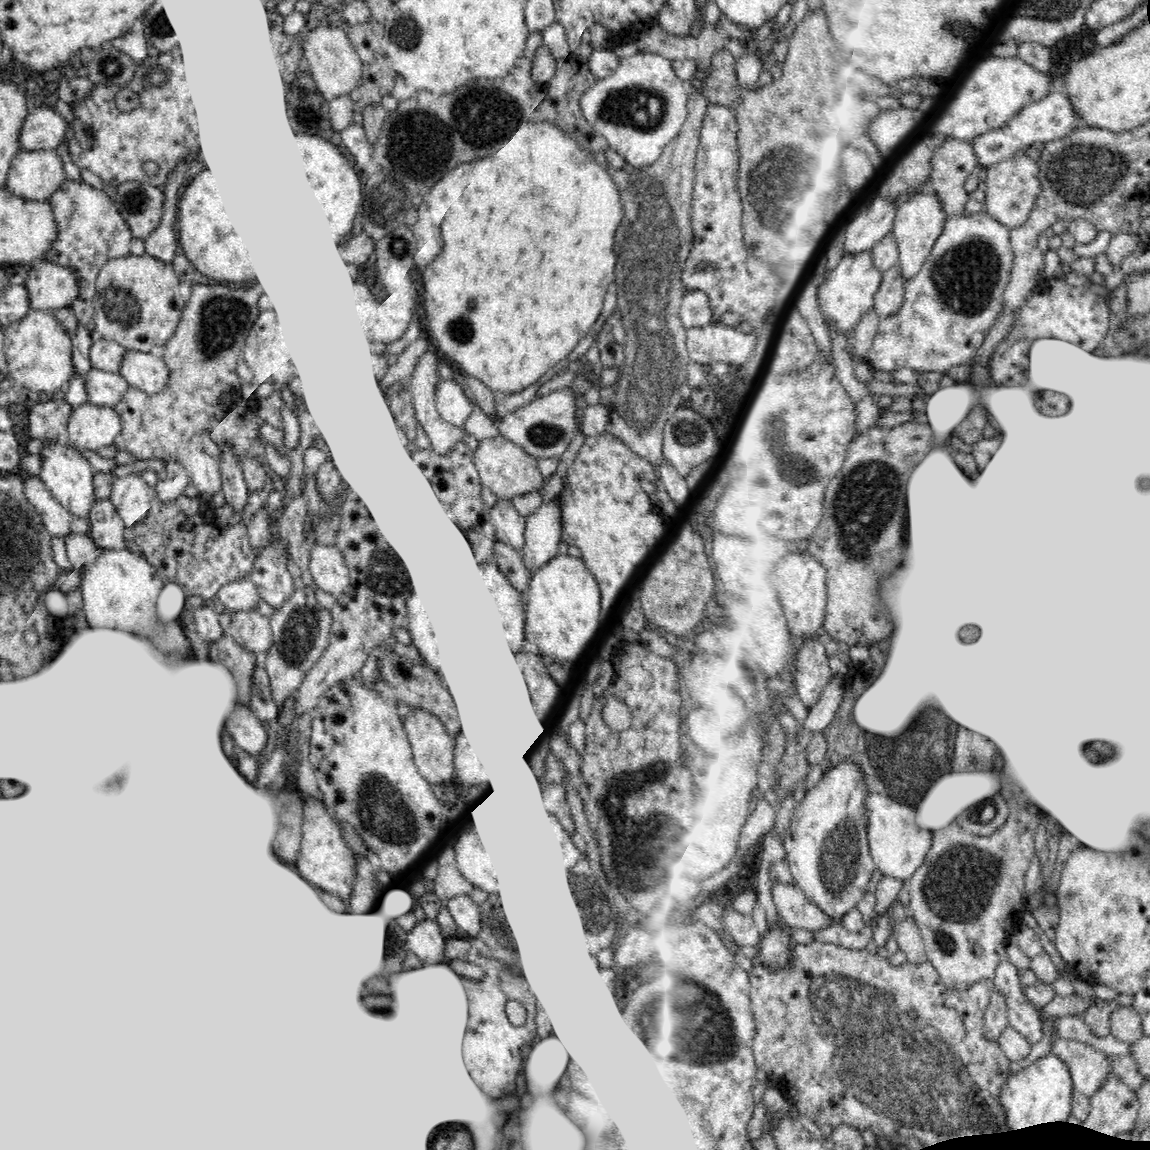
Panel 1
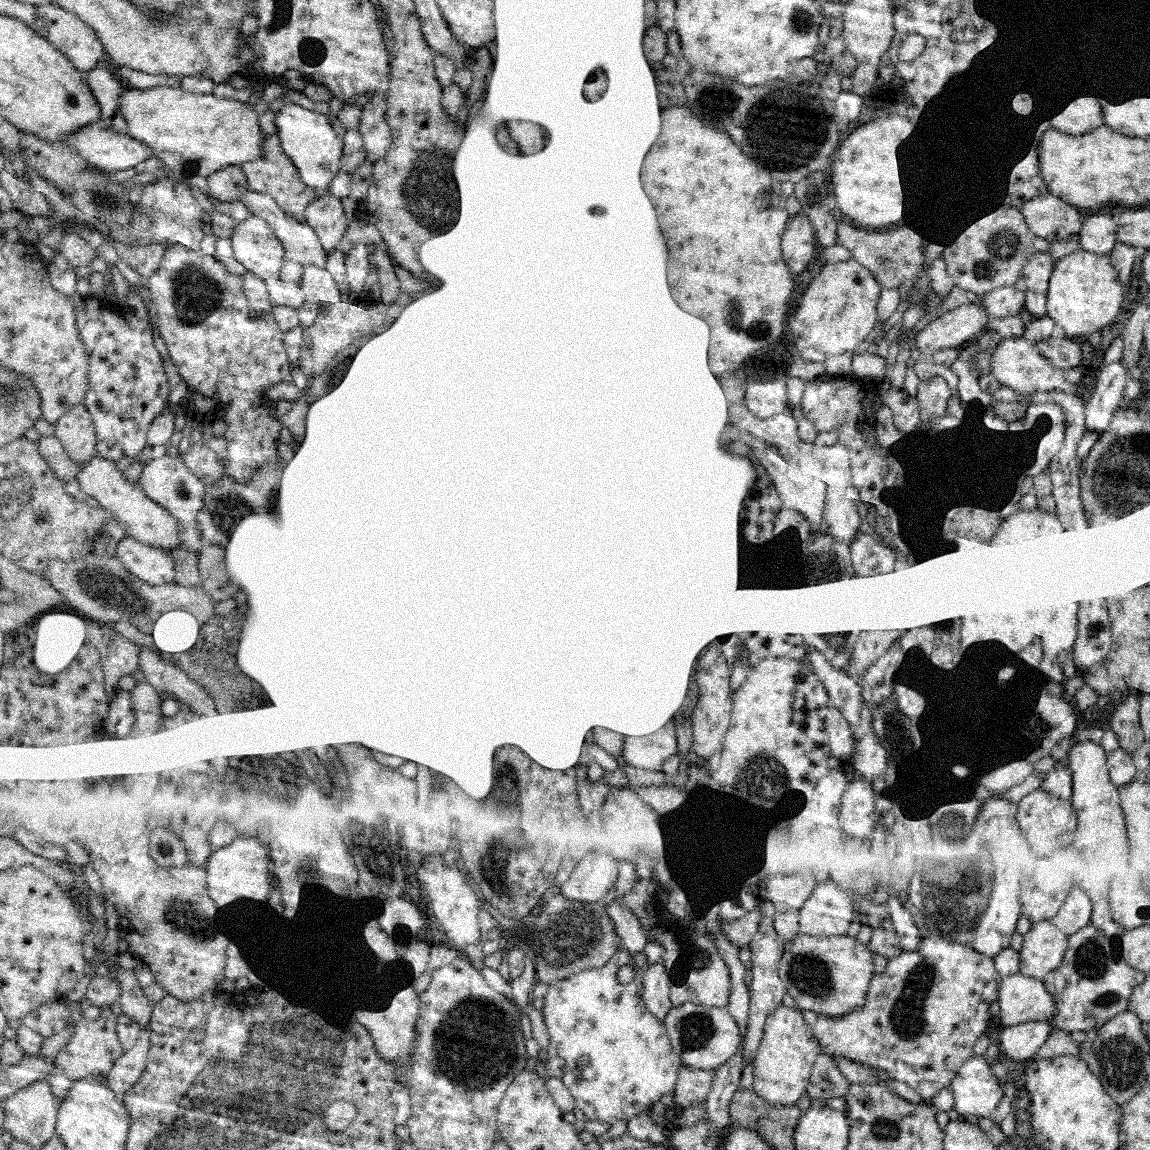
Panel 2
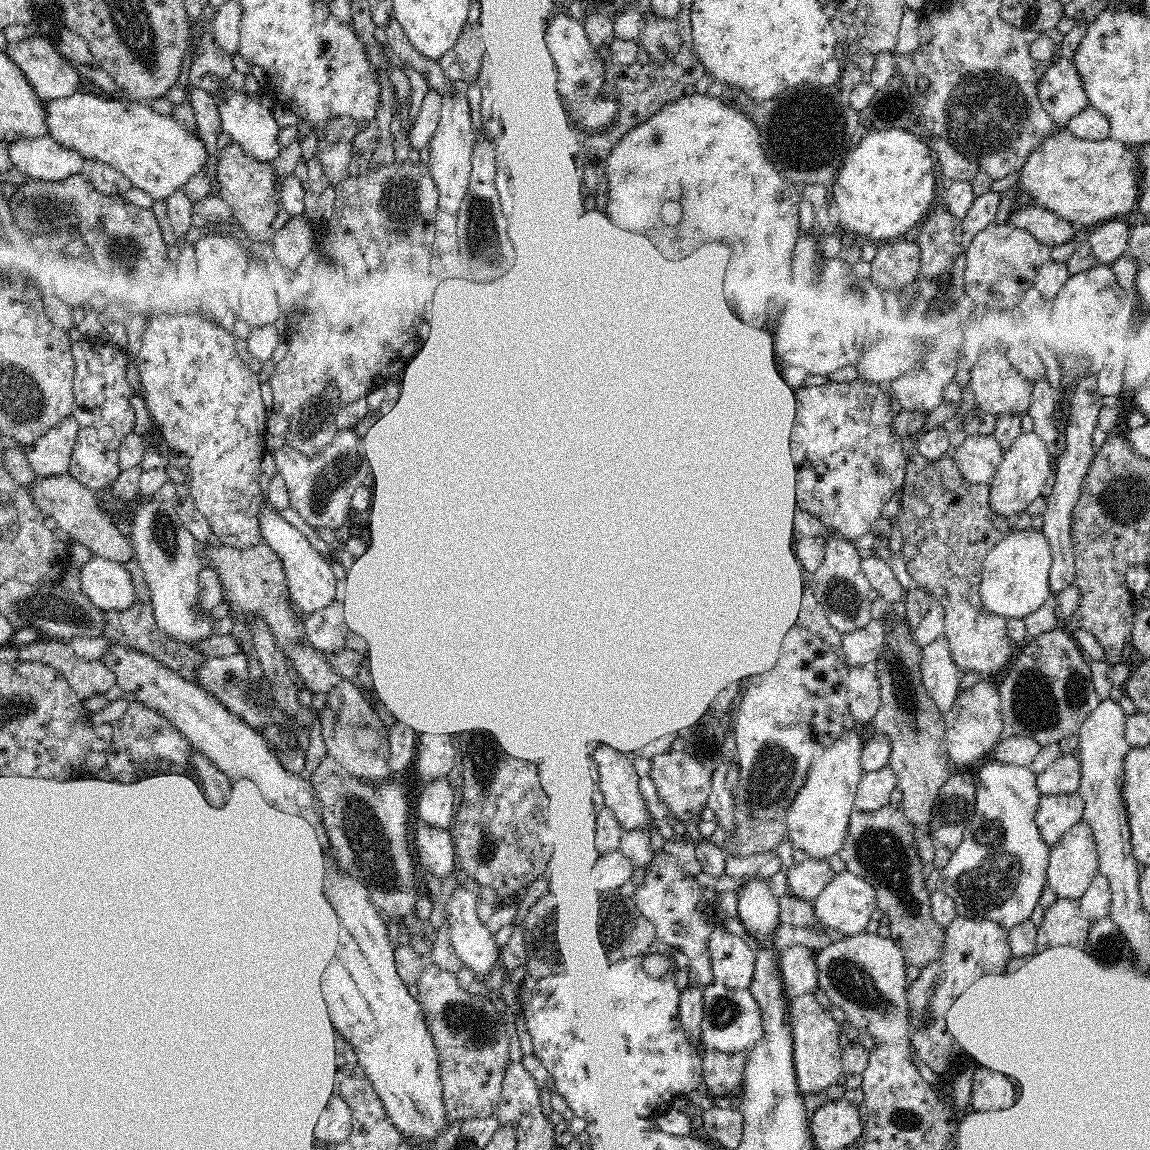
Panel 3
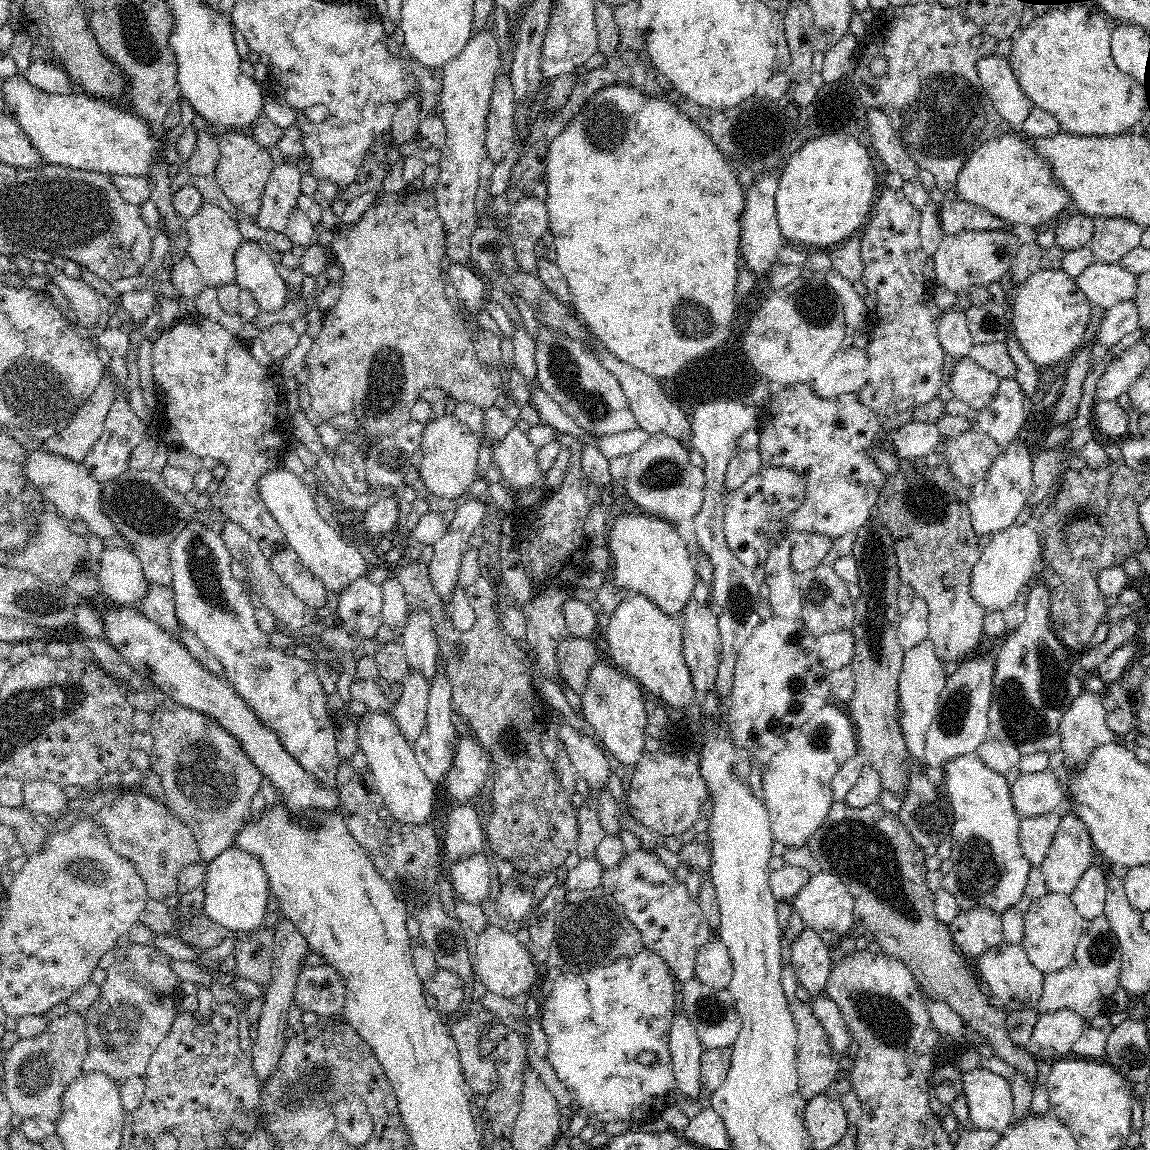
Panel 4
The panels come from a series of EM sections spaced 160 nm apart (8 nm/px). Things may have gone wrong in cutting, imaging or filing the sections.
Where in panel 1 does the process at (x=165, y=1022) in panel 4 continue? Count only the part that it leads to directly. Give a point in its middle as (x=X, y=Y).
(x=1088, y=1069)

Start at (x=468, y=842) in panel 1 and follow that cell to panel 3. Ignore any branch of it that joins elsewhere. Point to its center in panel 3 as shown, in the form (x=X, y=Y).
(x=610, y=871)

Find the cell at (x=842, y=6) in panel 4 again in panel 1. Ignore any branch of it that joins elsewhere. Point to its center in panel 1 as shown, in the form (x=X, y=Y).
(x=331, y=59)

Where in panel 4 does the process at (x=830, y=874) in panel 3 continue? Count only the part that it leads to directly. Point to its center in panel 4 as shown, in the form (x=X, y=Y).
(x=785, y=883)

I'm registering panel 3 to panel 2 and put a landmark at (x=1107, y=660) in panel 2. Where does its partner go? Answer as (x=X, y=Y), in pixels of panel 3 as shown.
(x=1091, y=618)

